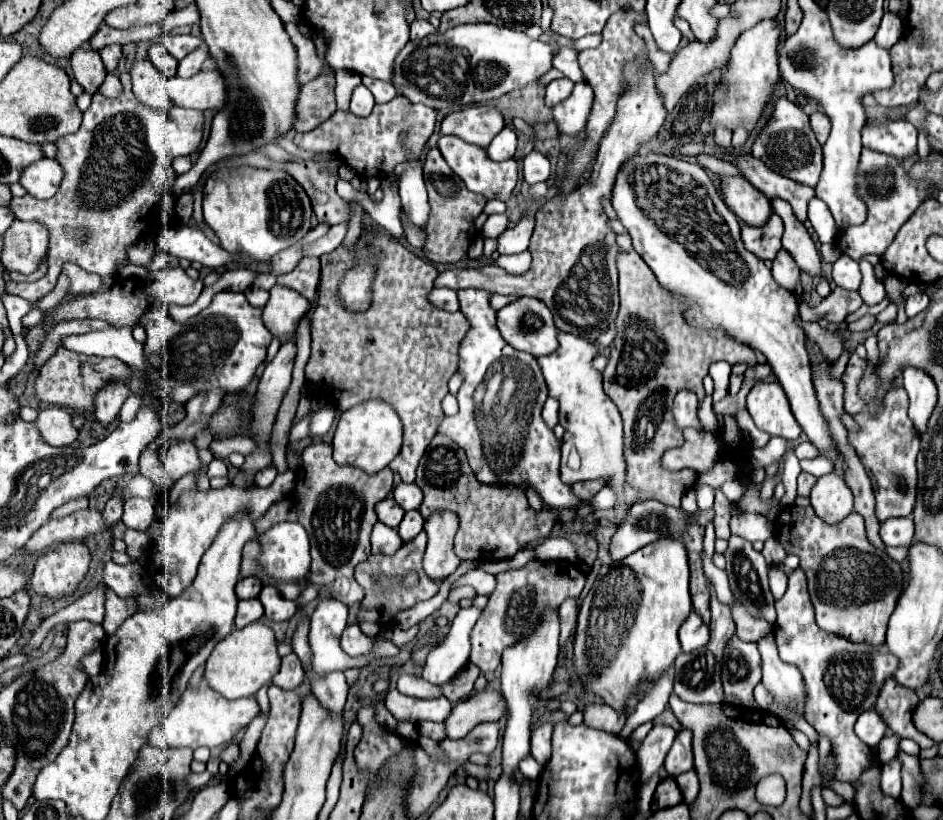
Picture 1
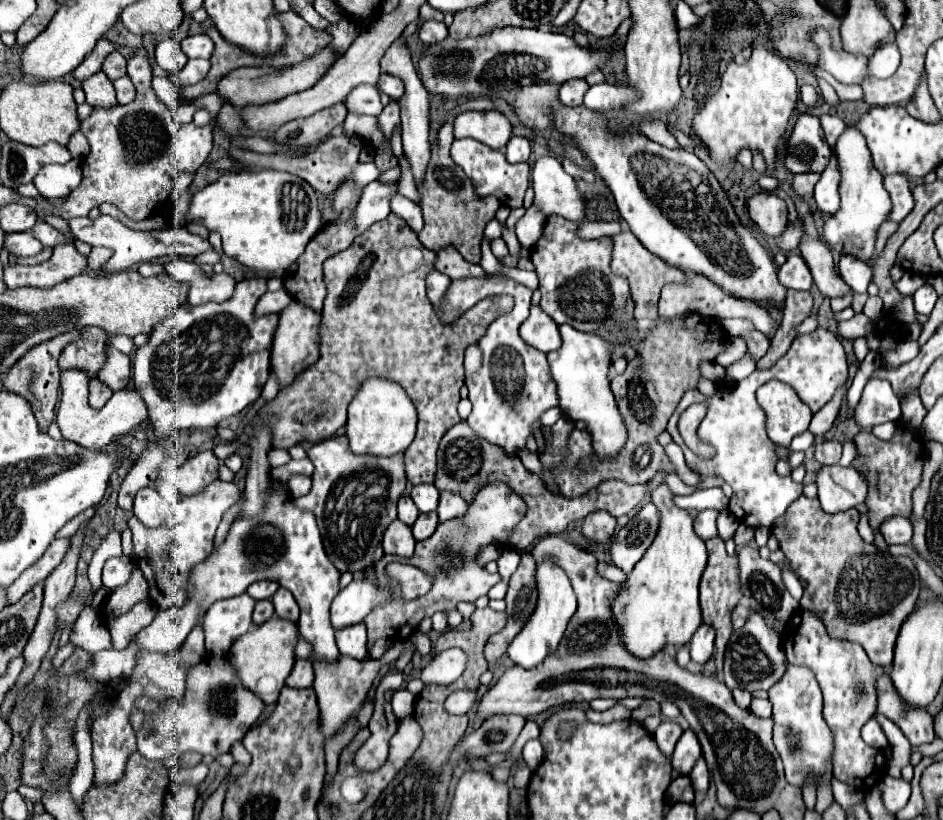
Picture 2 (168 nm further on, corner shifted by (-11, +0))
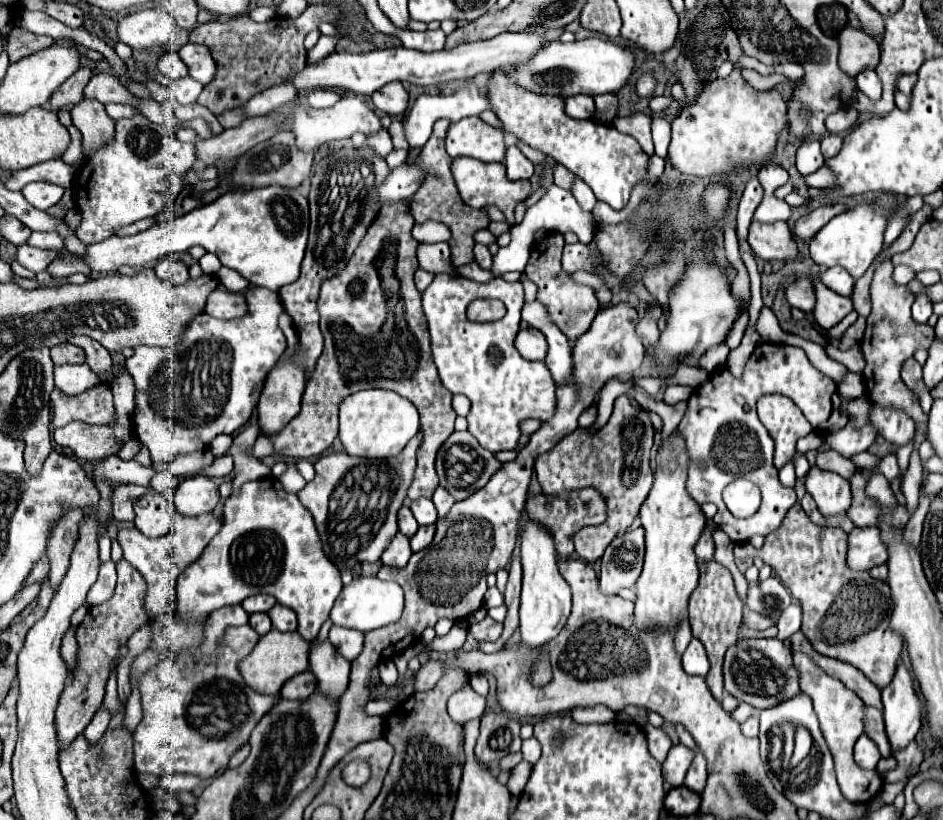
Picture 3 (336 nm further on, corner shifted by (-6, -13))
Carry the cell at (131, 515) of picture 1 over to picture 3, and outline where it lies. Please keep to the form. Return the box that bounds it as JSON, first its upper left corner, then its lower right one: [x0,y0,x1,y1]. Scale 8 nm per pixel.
[135,491,171,537]

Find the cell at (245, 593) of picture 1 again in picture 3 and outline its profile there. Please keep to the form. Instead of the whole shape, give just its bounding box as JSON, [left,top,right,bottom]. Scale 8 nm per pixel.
[241,595,275,613]

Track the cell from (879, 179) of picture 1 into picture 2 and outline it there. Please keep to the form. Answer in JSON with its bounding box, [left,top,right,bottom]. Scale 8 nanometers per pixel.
[884,174,914,222]

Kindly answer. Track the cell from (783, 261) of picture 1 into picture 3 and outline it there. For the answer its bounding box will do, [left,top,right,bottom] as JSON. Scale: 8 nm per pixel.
[785,277,815,313]

